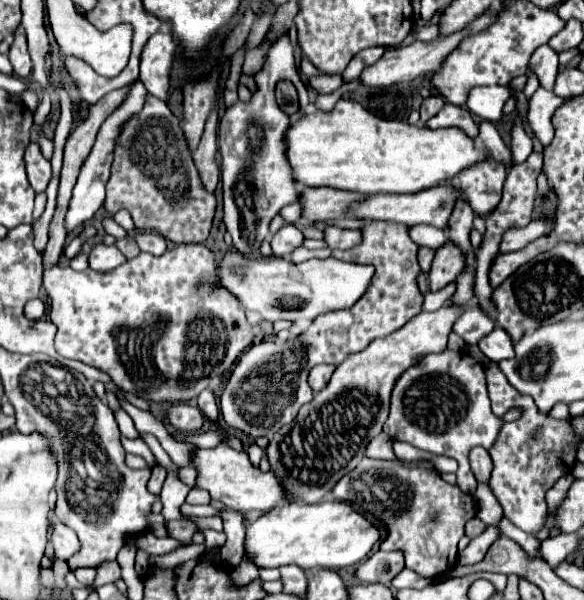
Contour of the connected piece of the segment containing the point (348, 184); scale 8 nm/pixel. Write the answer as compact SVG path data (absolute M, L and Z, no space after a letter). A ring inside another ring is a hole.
M340 99L332 111L320 111L316 109L314 113L310 115L304 115L300 117L286 133L286 139L288 139L288 161L292 163L292 169L294 169L294 179L306 187L332 187L335 189L356 191L356 193L364 193L364 195L378 195L378 193L416 193L416 189L424 191L424 189L430 189L434 185L440 185L440 183L446 183L446 181L452 181L460 171L480 163L482 159L488 159L490 153L484 149L484 147L478 147L476 141L472 137L468 137L462 129L458 127L448 127L448 129L436 129L432 131L430 127L422 125L408 125L408 123L402 123L402 121L388 121L388 119L380 119L372 113L368 113L360 103L352 101L352 99Z

